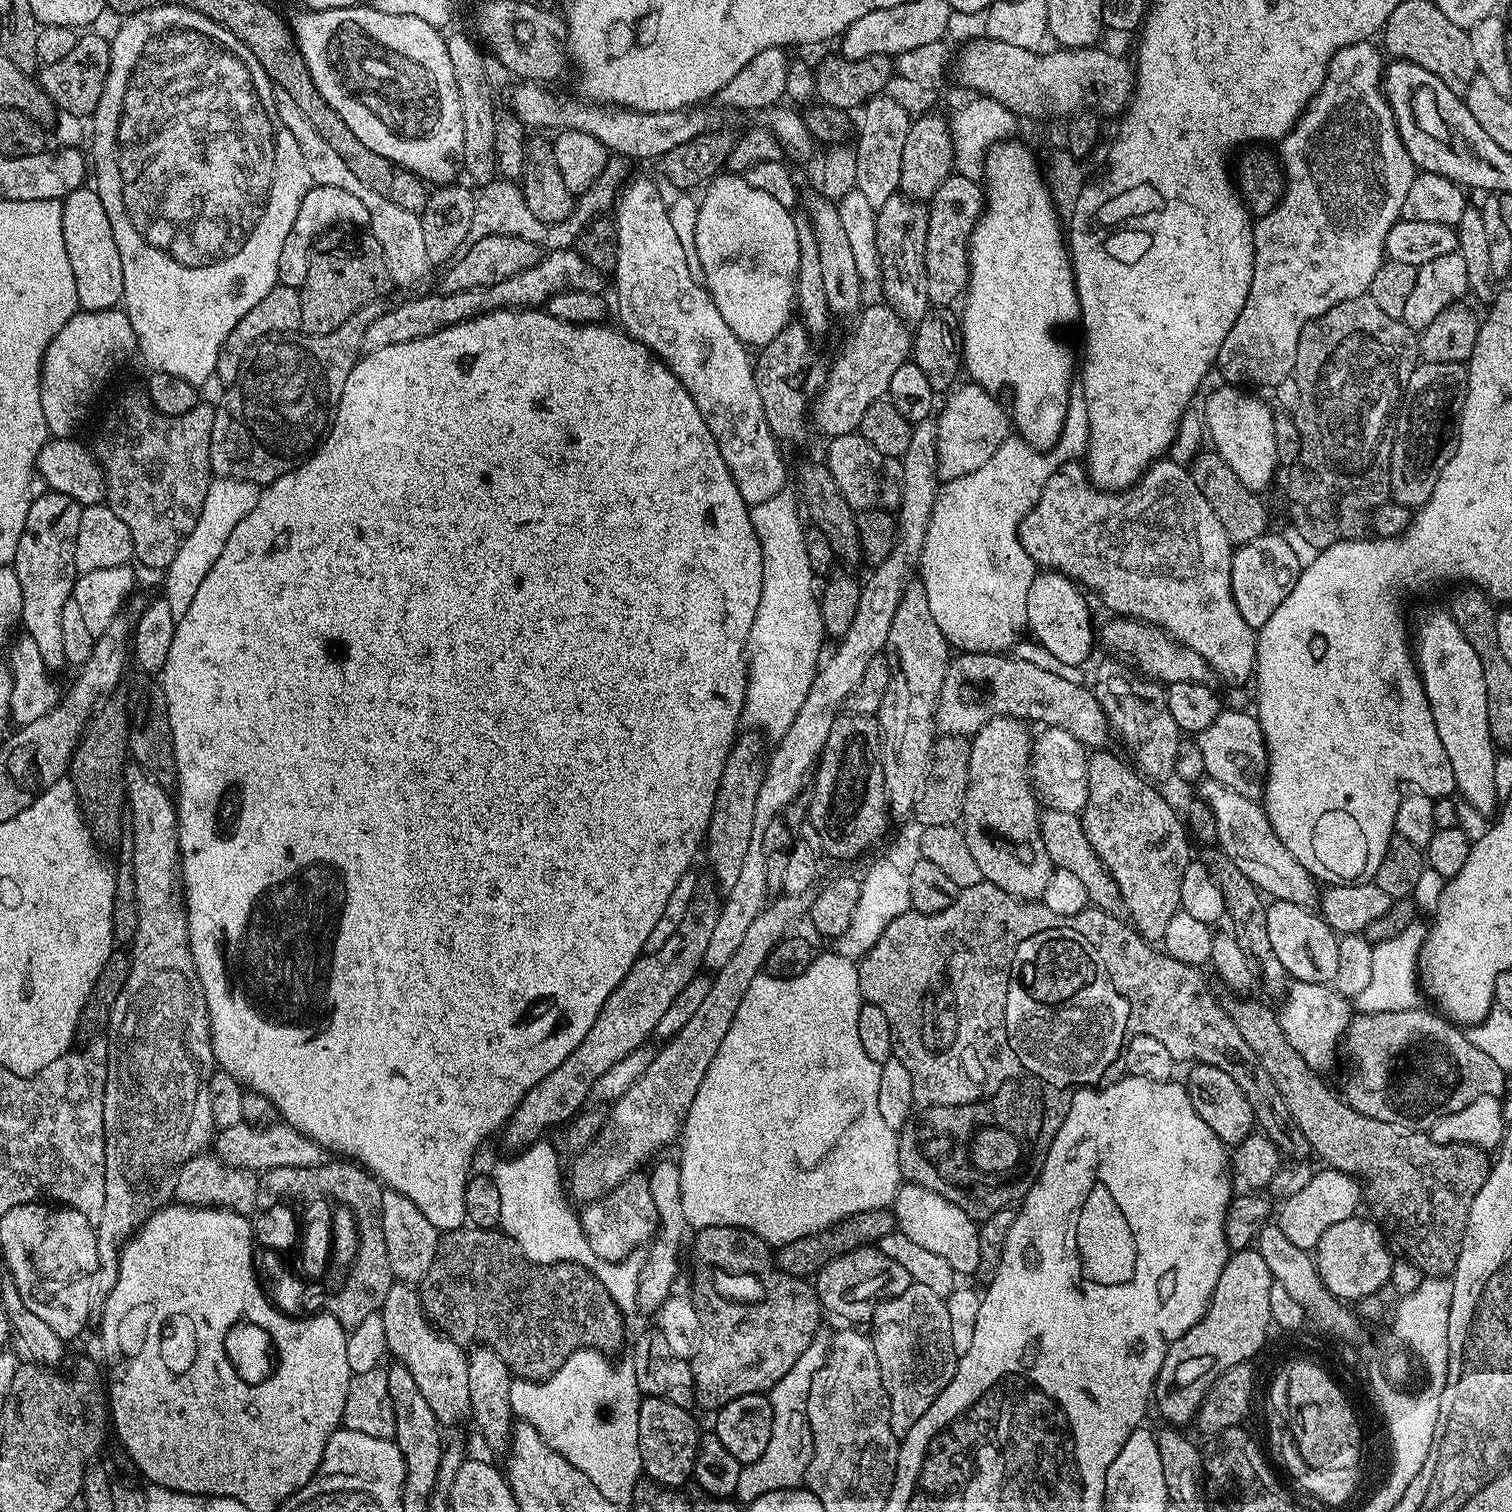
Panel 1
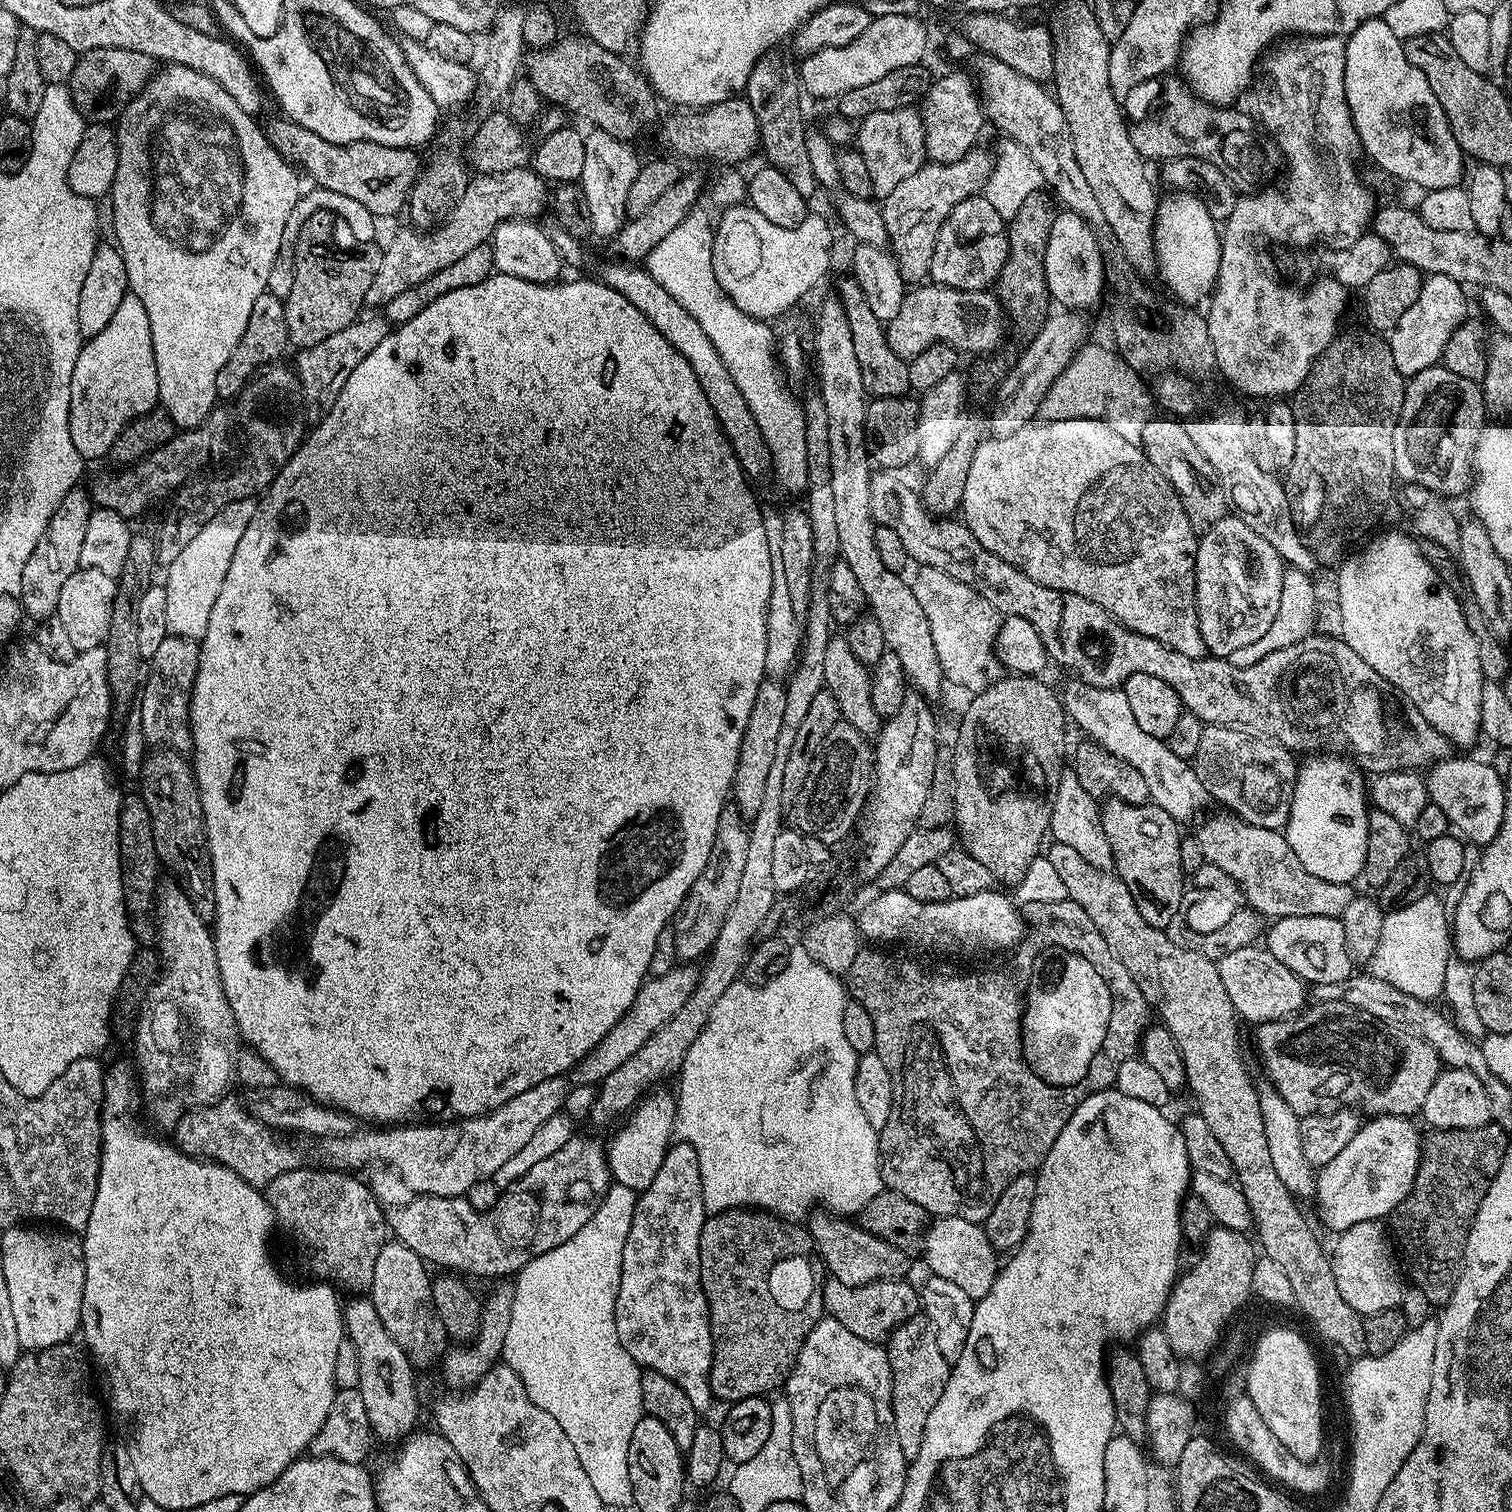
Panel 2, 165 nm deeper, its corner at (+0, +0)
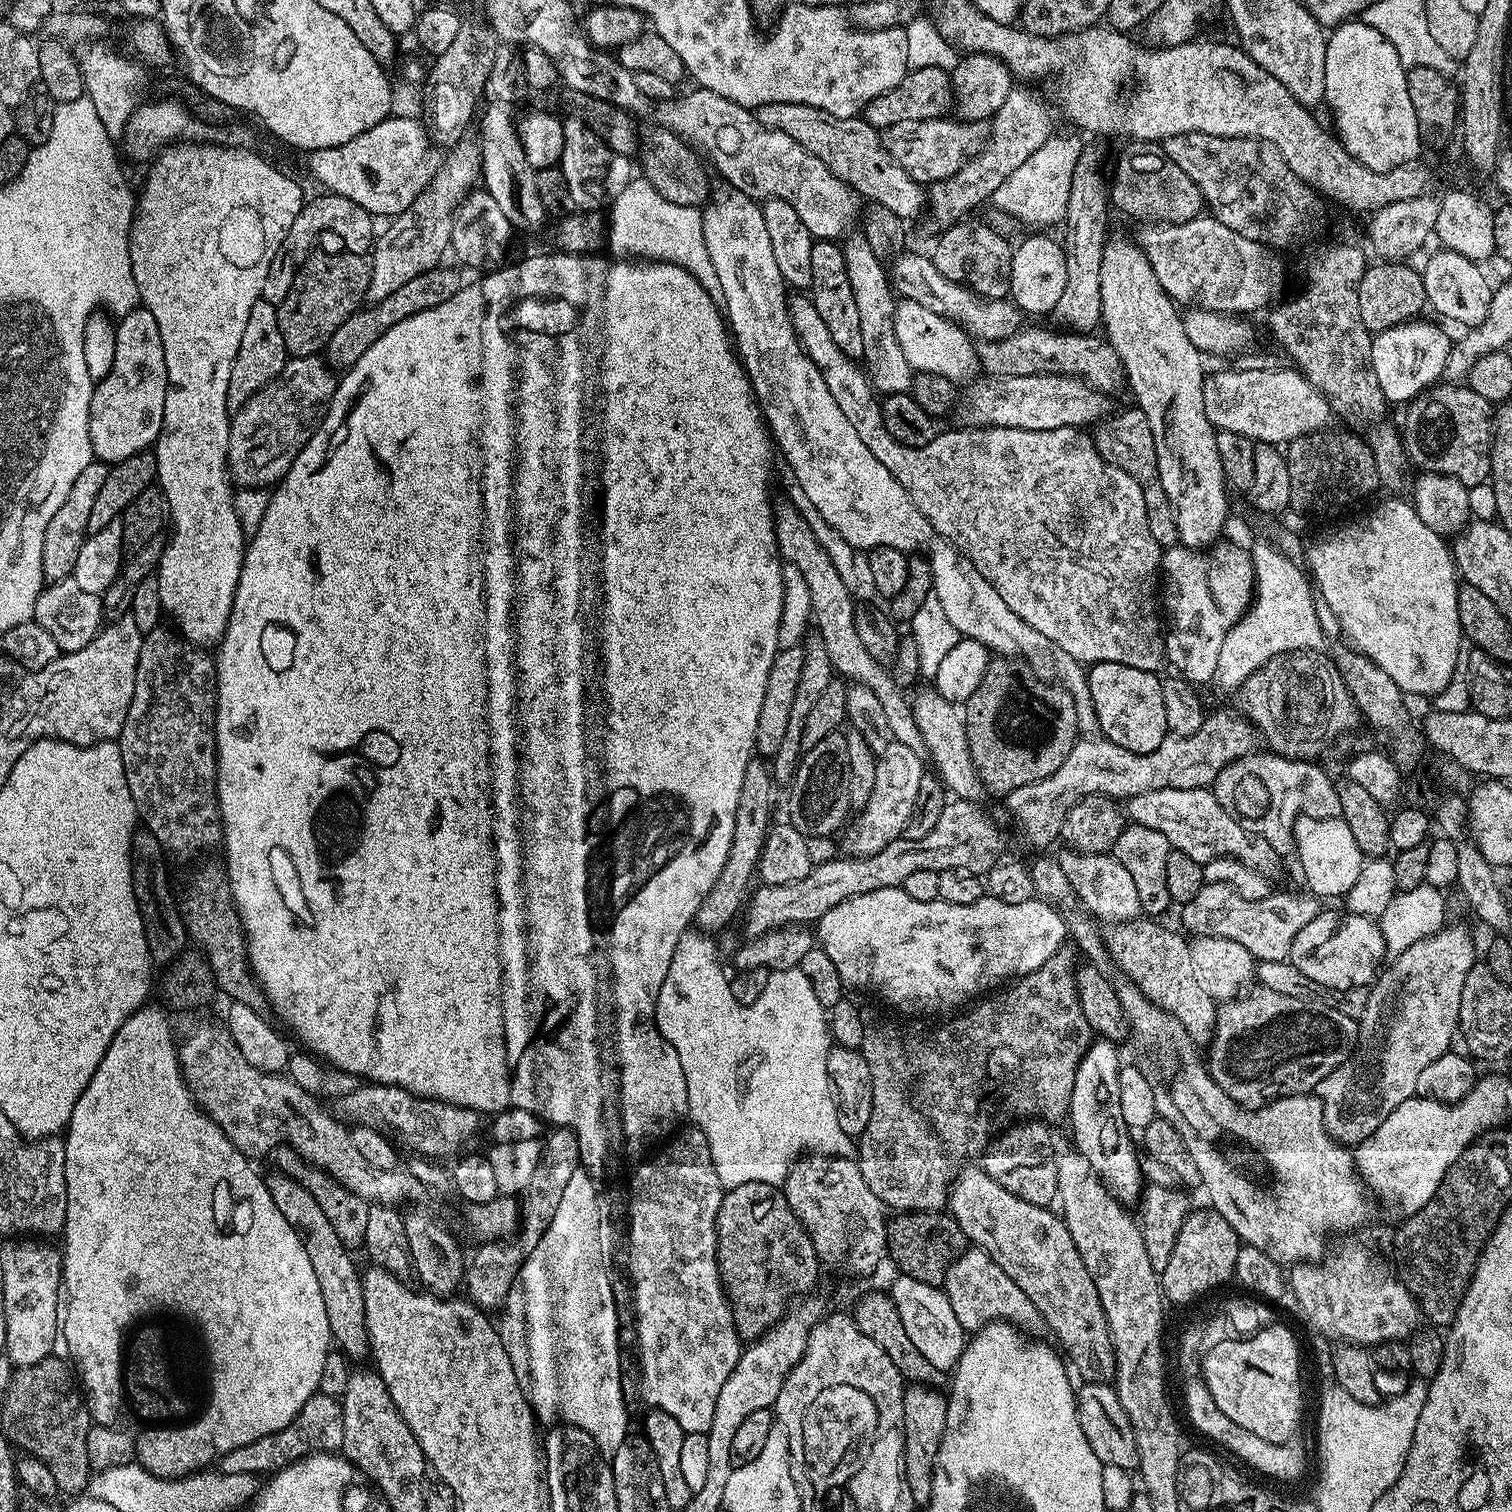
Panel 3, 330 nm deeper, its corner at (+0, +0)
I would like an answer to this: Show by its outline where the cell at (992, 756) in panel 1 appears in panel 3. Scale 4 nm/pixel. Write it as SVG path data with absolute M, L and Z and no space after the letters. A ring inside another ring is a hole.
M993 659L982 682L963 705L962 715L973 764L989 793L1007 794L1018 786L1026 786L1054 774L1054 770L1066 762L1066 754L1070 754L1078 739L1074 698L1062 685L1039 680L1034 670L1021 659Z

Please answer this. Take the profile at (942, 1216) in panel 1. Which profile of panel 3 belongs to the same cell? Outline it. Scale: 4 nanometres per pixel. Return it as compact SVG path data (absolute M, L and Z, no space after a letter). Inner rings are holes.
M969 1247L948 1265L942 1287L965 1333L975 1334L987 1324L997 1322L1014 1324L1021 1330L1041 1331L1042 1321L1034 1302L1030 1302L1012 1279L1006 1278L1006 1270L1002 1270L1002 1266L998 1266L998 1262L990 1259L980 1248Z

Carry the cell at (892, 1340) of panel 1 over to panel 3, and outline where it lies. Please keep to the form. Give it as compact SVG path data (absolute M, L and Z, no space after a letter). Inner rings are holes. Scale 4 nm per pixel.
M912 1384L904 1390L904 1473L910 1486L912 1503L923 1506L930 1502L932 1468L938 1458L938 1446L948 1423L947 1395L932 1386Z

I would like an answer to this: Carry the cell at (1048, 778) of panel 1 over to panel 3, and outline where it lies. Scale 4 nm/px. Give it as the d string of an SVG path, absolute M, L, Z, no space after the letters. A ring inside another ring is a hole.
M1064 850L1064 853L1059 854L1058 861L1069 879L1076 900L1092 916L1105 916L1108 922L1131 922L1141 915L1138 886L1134 886L1134 878L1130 878L1126 866L1122 866L1115 855Z

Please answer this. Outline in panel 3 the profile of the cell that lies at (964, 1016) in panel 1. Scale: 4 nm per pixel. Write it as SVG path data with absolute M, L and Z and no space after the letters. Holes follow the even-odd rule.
M1065 946L1061 948L1059 952L1054 953L1052 957L1050 957L1049 960L1047 960L1047 962L1044 963L1042 966L1038 966L1038 970L1034 970L1030 974L1019 977L1019 979L1015 981L1016 985L1014 985L1013 988L1005 994L1004 1000L1000 996L994 997L992 1001L981 999L979 1001L979 1003L981 1002L981 1004L978 1005L976 1009L970 1011L963 1019L960 1018L958 1020L952 1020L949 1022L949 1024L944 1024L941 1026L941 1028L934 1029L928 1037L924 1037L923 1034L920 1032L912 1032L909 1034L909 1036L896 1037L896 1028L894 1025L879 1024L879 1022L876 1021L874 1017L870 1016L870 1014L864 1016L864 1033L862 1034L862 1046L858 1050L866 1058L866 1066L870 1066L870 1082L872 1083L872 1105L870 1106L870 1122L866 1122L866 1130L862 1135L858 1137L858 1163L860 1169L862 1170L862 1178L866 1178L866 1186L870 1186L870 1190L874 1190L874 1194L878 1194L878 1198L889 1209L896 1208L892 1210L895 1210L897 1213L900 1214L915 1214L917 1212L936 1214L939 1213L939 1208L942 1208L942 1210L948 1208L948 1197L950 1195L952 1181L958 1172L958 1167L956 1168L956 1160L962 1160L966 1156L977 1155L976 1157L979 1157L981 1153L983 1153L985 1149L987 1149L990 1143L990 1135L988 1136L988 1118L986 1115L980 1114L985 1096L992 1095L994 1099L998 1100L1001 1098L1002 1095L1004 1095L1004 1098L1008 1102L1009 1106L1006 1110L1007 1114L1010 1116L1016 1115L1016 1118L1035 1118L1041 1122L1053 1122L1052 1120L1060 1119L1063 1121L1065 1117L1067 1117L1068 1107L1070 1106L1070 1102L1072 1101L1072 1091L1074 1090L1074 1078L1076 1077L1076 1071L1078 1070L1078 1066L1080 1065L1080 1060L1084 1056L1084 1053L1088 1050L1088 1045L1093 1043L1094 1040L1092 1027L1089 1026L1089 1024L1086 1022L1086 1018L1082 1014L1082 1006L1080 1005L1080 999L1078 998L1078 994L1076 993L1076 981L1070 975L1073 969L1077 967L1077 964L1077 953L1073 951L1071 947Z

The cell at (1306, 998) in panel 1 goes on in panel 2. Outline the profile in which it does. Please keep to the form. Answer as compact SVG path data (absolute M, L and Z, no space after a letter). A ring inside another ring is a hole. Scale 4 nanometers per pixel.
M1249 946L1242 950L1234 950L1234 954L1226 954L1218 961L1218 967L1222 986L1226 986L1226 994L1241 1021L1249 1020L1252 1026L1256 1026L1271 1020L1287 1020L1297 1015L1305 1007L1305 981L1301 980L1286 966L1282 966L1282 962L1278 962L1278 958L1274 958L1274 954L1270 954L1267 947Z

